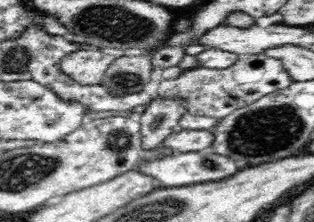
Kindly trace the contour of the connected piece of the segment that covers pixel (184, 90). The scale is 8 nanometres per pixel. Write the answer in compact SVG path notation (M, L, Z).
M265 54L241 55L237 63L227 69L209 69L199 66L183 70L180 76L172 80L164 80L158 87L159 98L181 98L185 100L187 111L193 115L223 118L231 115L235 109L241 109L257 99L285 89L292 83L292 78L279 59L267 57Z

